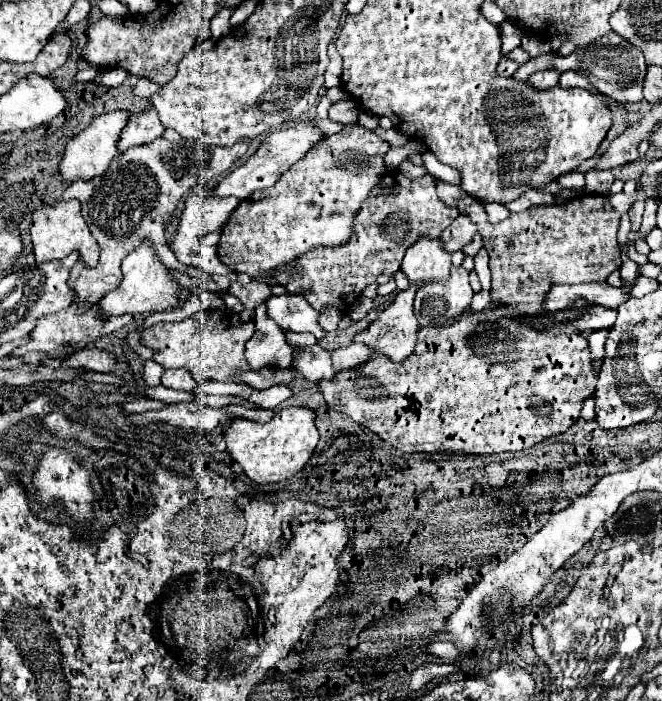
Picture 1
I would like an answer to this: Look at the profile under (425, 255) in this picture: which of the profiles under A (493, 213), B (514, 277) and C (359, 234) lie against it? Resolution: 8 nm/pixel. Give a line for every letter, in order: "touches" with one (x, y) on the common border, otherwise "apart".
A: apart
B: apart
C: touches (414, 243)

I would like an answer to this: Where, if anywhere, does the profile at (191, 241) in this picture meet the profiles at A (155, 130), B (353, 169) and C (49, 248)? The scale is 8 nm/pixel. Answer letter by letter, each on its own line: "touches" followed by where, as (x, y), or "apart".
A: apart
B: touches (223, 262)
C: apart

